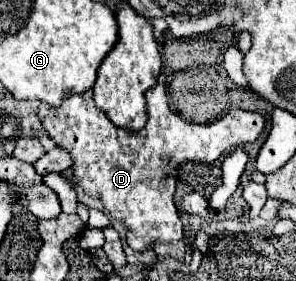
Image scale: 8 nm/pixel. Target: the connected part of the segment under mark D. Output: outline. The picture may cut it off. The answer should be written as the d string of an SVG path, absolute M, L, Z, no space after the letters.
M154 86L146 92L148 100L148 124L140 132L128 132L116 128L94 104L92 90L82 94L72 94L70 98L62 100L60 106L42 104L38 110L38 116L46 128L46 132L52 136L52 140L68 150L74 158L74 180L78 186L84 188L86 196L100 194L104 206L110 210L112 220L124 222L128 226L128 246L130 248L150 248L156 242L178 242L182 239L182 220L178 216L176 204L174 204L174 184L176 184L176 170L178 164L184 160L202 160L202 162L214 162L224 152L234 150L242 144L254 142L260 132L264 130L264 116L258 112L246 112L240 108L228 110L222 118L216 118L214 122L186 122L182 114L174 114L166 86Z

